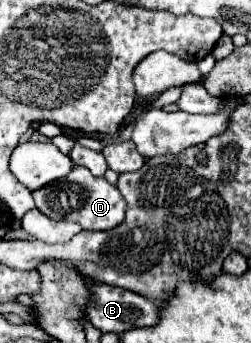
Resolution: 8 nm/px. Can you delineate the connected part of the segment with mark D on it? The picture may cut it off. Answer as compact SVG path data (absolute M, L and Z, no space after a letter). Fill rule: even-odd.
M74 166L74 170L64 180L54 180L32 192L32 196L36 200L36 208L48 218L78 222L84 230L110 230L124 220L126 202L118 188L106 178L94 178L90 170L82 166Z

